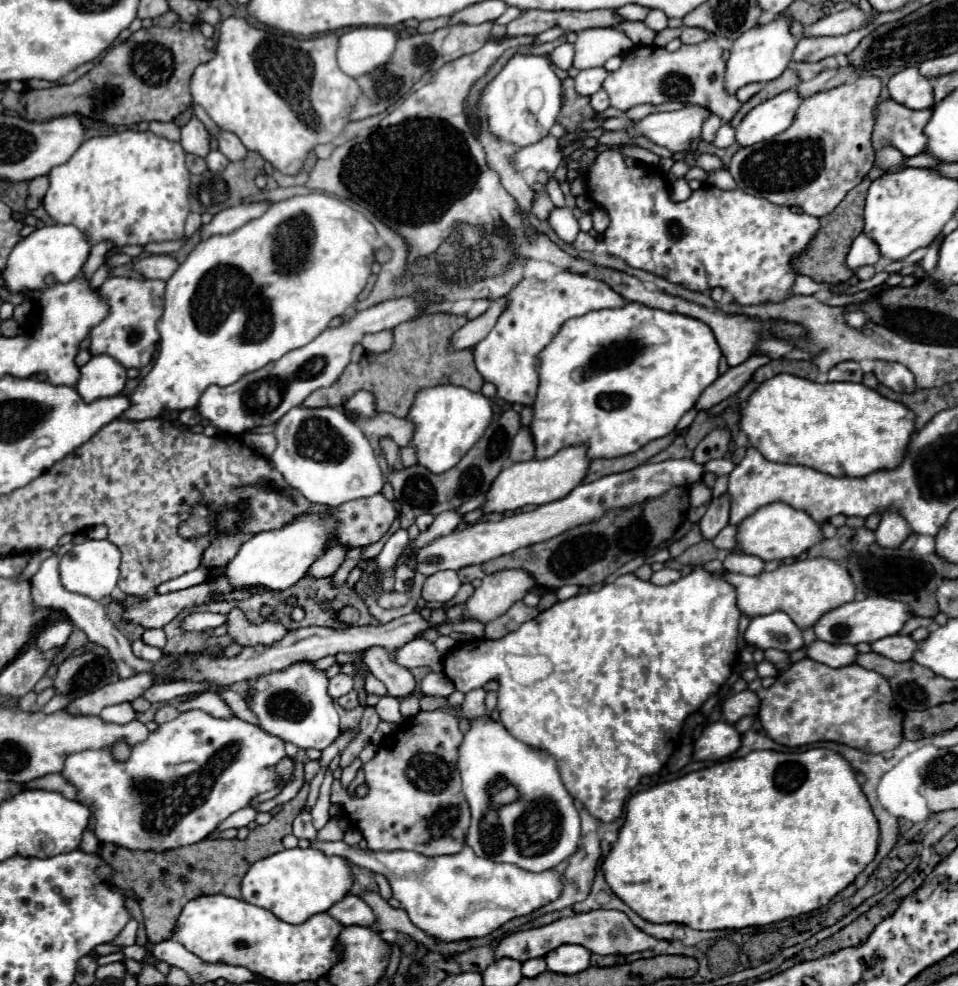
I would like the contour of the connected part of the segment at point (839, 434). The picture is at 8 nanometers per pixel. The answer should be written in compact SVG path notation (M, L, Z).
M782 373L764 381L748 397L740 409L740 431L746 433L750 447L758 449L768 461L804 465L834 477L864 477L878 469L892 469L904 459L904 449L914 431L914 413L862 383L814 383Z

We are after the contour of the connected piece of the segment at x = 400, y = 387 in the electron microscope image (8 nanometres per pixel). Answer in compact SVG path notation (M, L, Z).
M434 313L434 315L422 315L414 321L402 323L394 327L394 343L384 353L364 353L358 363L348 363L348 367L342 371L342 375L336 379L332 387L324 387L314 391L302 405L304 407L342 407L344 399L348 399L358 389L368 389L376 395L378 411L392 413L396 417L406 417L410 413L412 401L420 389L436 387L436 385L460 385L470 391L480 391L484 377L480 377L472 349L452 351L450 339L452 335L466 325L466 317L450 315L450 313Z

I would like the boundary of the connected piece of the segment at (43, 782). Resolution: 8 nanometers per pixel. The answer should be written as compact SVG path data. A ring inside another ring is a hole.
M50 773L38 779L32 779L28 783L24 783L22 787L30 787L30 789L44 789L44 791L58 791L62 793L66 799L76 799L76 789L64 781L64 777L60 773Z

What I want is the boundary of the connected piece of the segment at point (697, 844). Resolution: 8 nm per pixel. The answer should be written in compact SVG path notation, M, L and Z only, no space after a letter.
M811 748L802 753L778 753L778 751L752 751L746 757L726 759L712 767L692 771L668 783L654 785L646 791L638 791L628 799L626 819L618 831L618 839L610 845L610 853L602 863L604 879L612 893L620 897L632 911L640 913L646 921L656 923L680 923L692 929L742 929L752 925L768 925L788 917L816 911L824 907L836 893L848 887L864 867L874 859L880 839L878 821L870 809L862 787L856 781L854 769L836 751L828 748Z

